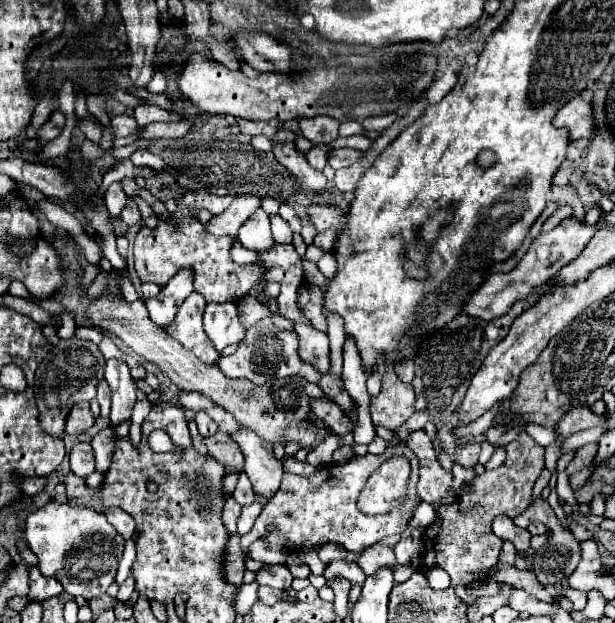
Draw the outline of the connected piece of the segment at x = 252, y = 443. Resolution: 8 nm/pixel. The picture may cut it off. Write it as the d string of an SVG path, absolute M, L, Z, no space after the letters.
M240 429L238 433L232 435L232 439L238 443L238 447L244 453L246 459L244 471L252 481L254 493L264 499L274 497L282 483L284 467L282 461L274 457L272 445L262 441L254 431L248 429Z

